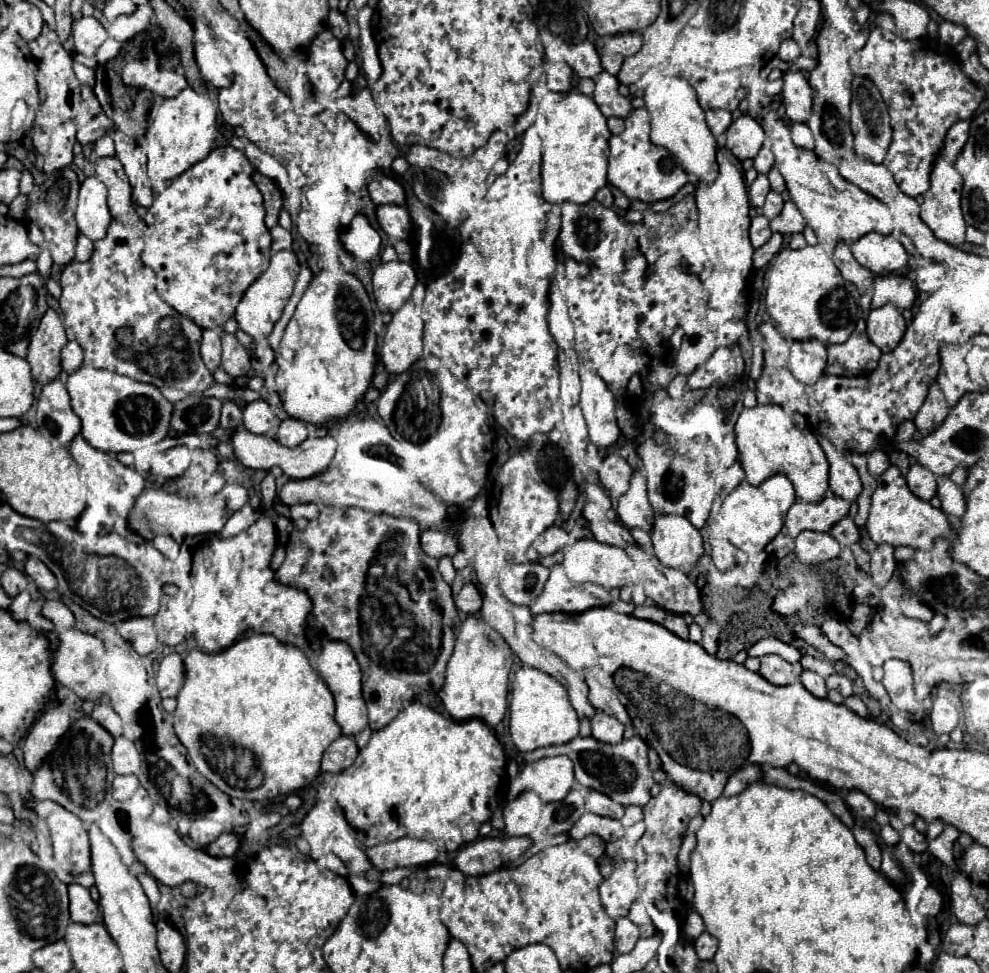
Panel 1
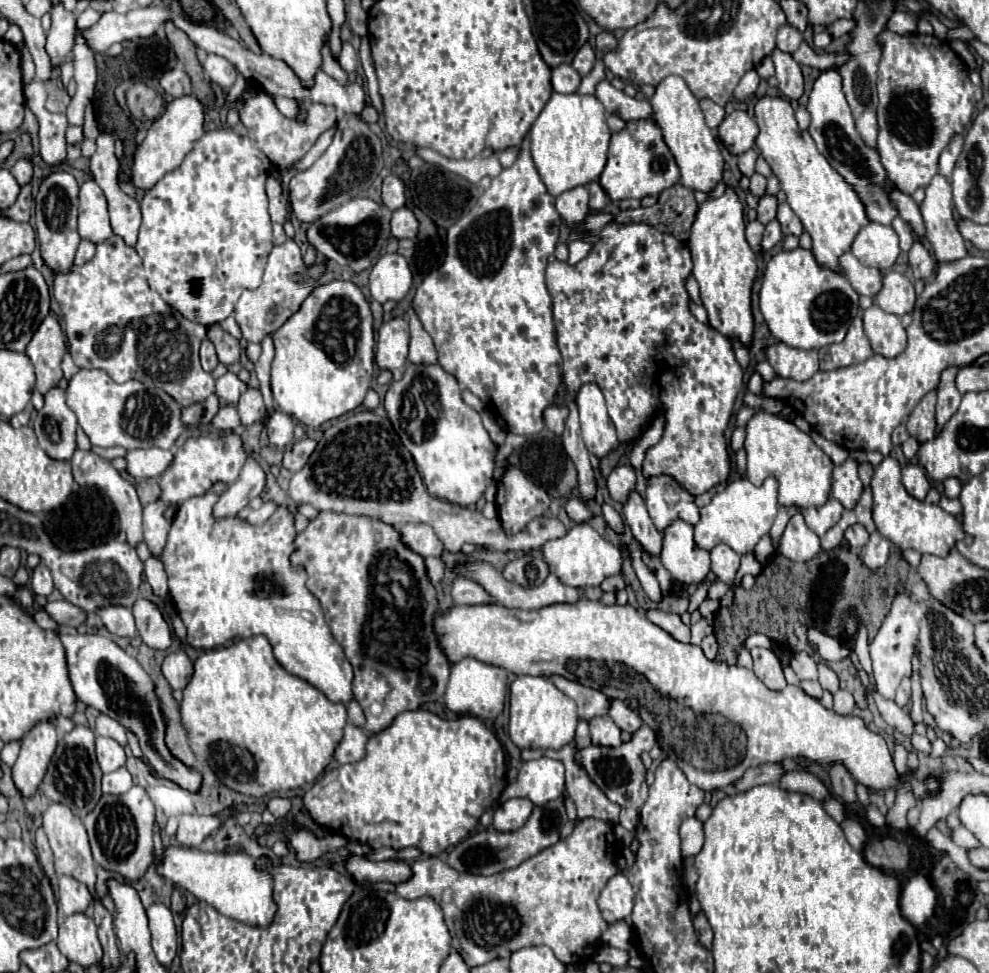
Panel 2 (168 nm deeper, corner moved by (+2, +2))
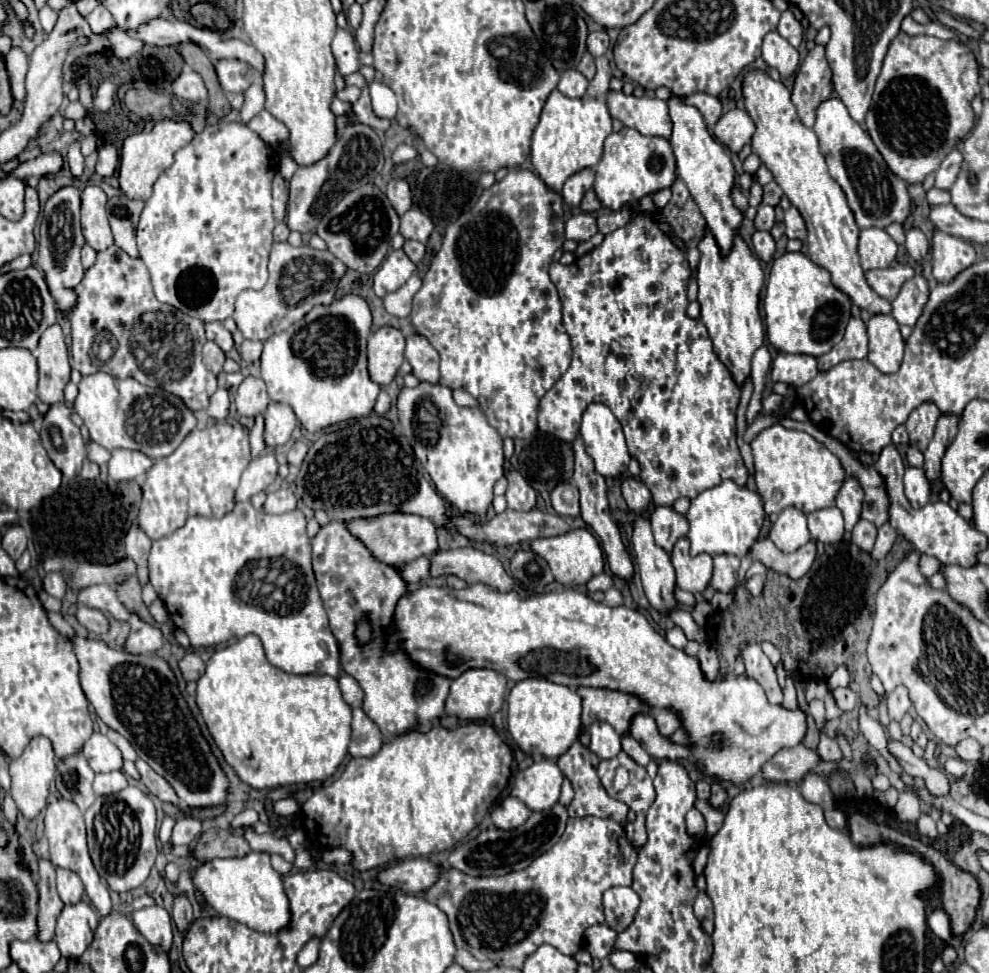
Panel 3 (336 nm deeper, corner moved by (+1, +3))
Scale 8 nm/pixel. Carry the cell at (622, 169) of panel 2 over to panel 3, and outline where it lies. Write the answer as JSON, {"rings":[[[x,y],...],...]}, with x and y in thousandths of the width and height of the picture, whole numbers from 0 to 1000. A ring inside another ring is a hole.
{"rings":[[[630,131],[624,137],[618,137],[612,143],[612,157],[602,172],[602,198],[606,200],[606,207],[614,215],[628,215],[640,211],[644,205],[652,200],[660,200],[668,194],[674,194],[685,184],[685,172],[683,172],[683,159],[678,153],[678,147],[672,141],[652,141],[644,133]]]}

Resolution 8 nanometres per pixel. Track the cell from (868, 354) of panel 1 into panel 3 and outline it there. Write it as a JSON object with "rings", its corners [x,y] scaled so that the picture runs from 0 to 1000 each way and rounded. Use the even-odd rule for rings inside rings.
{"rings":[[[862,326],[856,334],[856,340],[852,344],[852,348],[834,365],[826,367],[828,379],[836,381],[840,377],[844,377],[850,371],[858,371],[858,369],[875,369],[879,363],[877,357],[877,340],[875,340],[875,332],[871,330],[871,326]]]}

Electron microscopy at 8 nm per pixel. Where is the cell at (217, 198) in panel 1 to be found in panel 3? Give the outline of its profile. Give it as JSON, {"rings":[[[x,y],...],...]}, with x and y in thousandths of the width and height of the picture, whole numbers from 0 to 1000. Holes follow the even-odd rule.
{"rings":[[[217,126],[217,128],[209,128],[203,137],[199,137],[195,141],[195,145],[191,149],[187,149],[185,153],[181,153],[177,157],[177,168],[167,174],[163,178],[163,182],[157,186],[155,190],[155,198],[153,202],[147,207],[147,215],[143,219],[141,225],[141,233],[139,233],[139,254],[141,254],[141,264],[145,266],[145,270],[149,272],[151,281],[153,281],[153,289],[155,289],[155,299],[157,305],[163,311],[171,311],[175,316],[179,316],[181,320],[185,320],[191,326],[203,328],[203,330],[228,330],[230,326],[236,324],[236,313],[240,303],[246,297],[262,297],[268,293],[270,289],[270,266],[272,266],[272,258],[276,252],[276,233],[280,231],[276,217],[274,217],[274,186],[280,178],[280,159],[278,155],[274,155],[274,151],[270,151],[270,147],[266,147],[262,143],[262,139],[258,139],[250,128],[246,126]]]}

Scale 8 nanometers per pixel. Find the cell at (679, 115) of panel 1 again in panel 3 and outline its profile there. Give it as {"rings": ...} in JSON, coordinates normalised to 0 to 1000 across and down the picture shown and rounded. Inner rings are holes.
{"rings":[[[678,98],[676,104],[676,120],[680,126],[680,137],[678,137],[678,151],[685,163],[685,180],[693,186],[699,202],[707,211],[717,237],[725,246],[725,252],[729,254],[731,260],[739,256],[741,242],[749,231],[749,217],[741,211],[737,198],[743,186],[743,176],[737,159],[733,157],[733,151],[729,147],[723,147],[719,137],[715,135],[715,128],[711,124],[711,118],[701,110],[695,108],[687,98]]]}

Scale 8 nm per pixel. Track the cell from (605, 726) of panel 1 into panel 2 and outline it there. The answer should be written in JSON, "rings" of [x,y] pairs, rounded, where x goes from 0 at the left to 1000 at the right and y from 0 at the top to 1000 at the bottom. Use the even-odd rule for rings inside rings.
{"rings":[[[617,736],[599,738],[595,744],[597,744],[599,765],[617,767],[617,769],[625,769],[625,765],[629,765],[627,748],[621,744],[621,740],[617,740]]]}

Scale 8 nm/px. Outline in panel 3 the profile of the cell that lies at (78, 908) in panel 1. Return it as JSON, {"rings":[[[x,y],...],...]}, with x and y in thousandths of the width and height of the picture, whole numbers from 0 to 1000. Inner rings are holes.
{"rings":[[[58,893],[58,916],[66,930],[76,930],[84,924],[84,908],[80,899],[68,893]]]}

